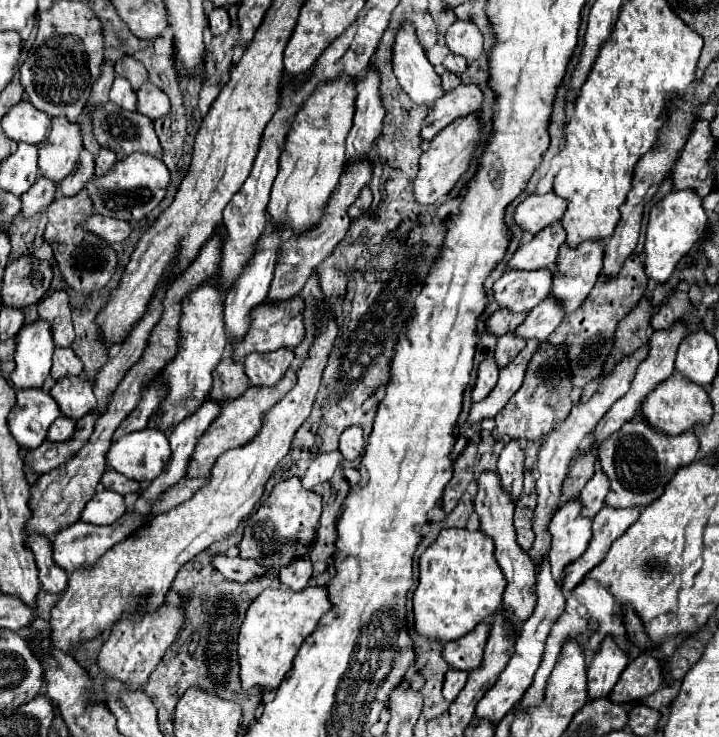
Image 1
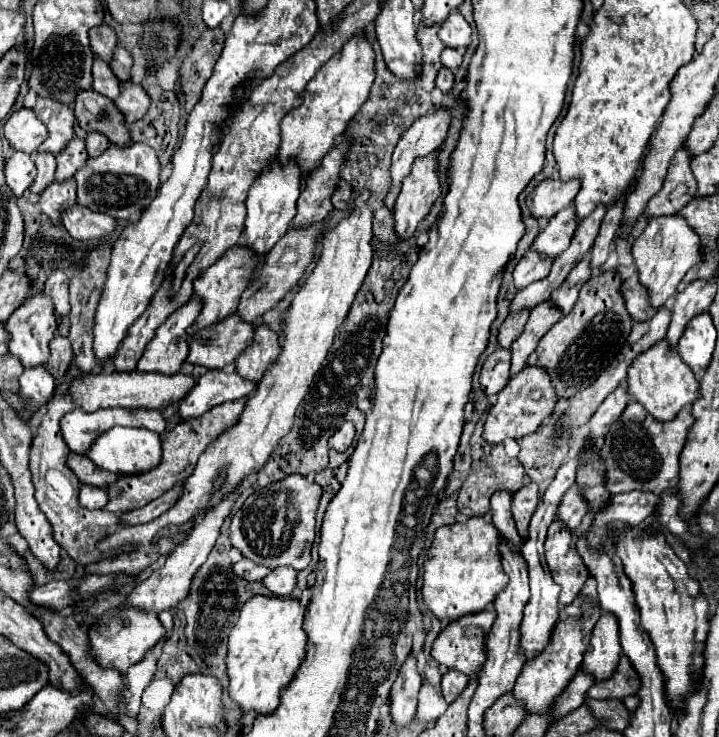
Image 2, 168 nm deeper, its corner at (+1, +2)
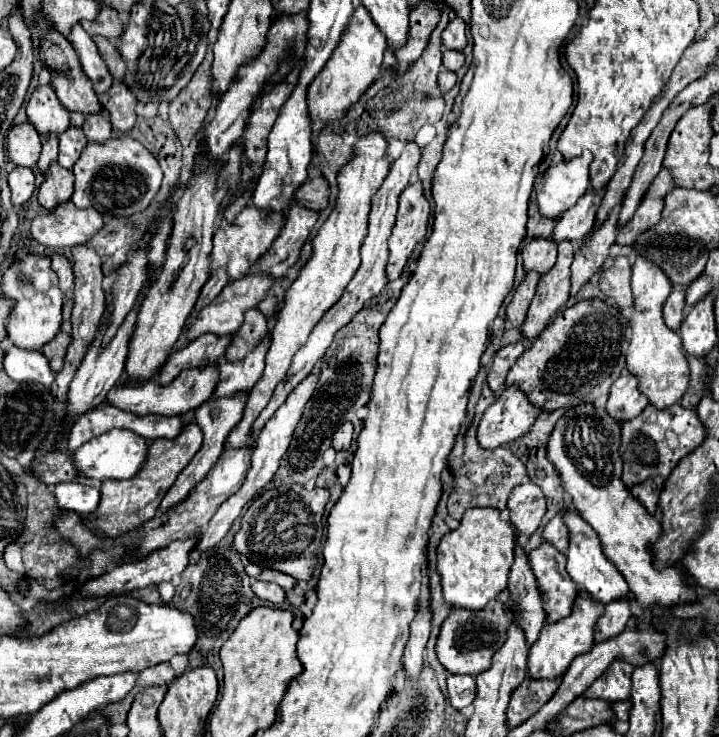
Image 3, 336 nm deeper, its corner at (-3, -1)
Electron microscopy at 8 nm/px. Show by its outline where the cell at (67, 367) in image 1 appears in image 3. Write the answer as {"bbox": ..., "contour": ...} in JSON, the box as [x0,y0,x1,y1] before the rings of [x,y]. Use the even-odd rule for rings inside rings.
{"bbox":[42,330,70,372],"contour":[[[60,330],[50,342],[46,342],[46,344],[42,346],[42,354],[48,358],[52,372],[62,370],[62,366],[64,366],[64,356],[66,356],[66,350],[68,350],[68,344],[70,344],[70,334],[66,334],[66,332]]]}

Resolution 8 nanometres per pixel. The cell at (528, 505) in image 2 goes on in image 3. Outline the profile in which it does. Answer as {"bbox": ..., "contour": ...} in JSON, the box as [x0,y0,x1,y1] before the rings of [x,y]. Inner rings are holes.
{"bbox":[508,482,546,538],"contour":[[[526,482],[512,490],[508,498],[508,510],[510,522],[522,536],[528,538],[540,526],[540,520],[546,512],[546,498],[534,482]]]}

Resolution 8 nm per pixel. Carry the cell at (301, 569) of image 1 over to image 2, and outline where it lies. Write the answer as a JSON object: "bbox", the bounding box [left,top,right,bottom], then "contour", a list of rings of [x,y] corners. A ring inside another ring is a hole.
{"bbox":[262,567,298,597],"contour":[[[280,567],[280,569],[274,569],[262,583],[268,587],[272,595],[288,597],[296,587],[296,575],[298,573],[292,567]]]}

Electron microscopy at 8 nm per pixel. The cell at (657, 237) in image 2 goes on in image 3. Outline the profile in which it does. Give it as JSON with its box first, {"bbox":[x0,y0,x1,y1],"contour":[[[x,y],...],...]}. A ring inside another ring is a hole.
{"bbox":[626,258,690,408],"contour":[[[636,258],[630,282],[634,294],[634,316],[630,320],[630,342],[626,348],[628,370],[638,376],[642,394],[646,394],[656,408],[668,408],[684,396],[690,382],[690,370],[680,336],[672,332],[662,318],[662,304],[672,290],[672,282],[658,266],[646,262],[644,258]]]}

